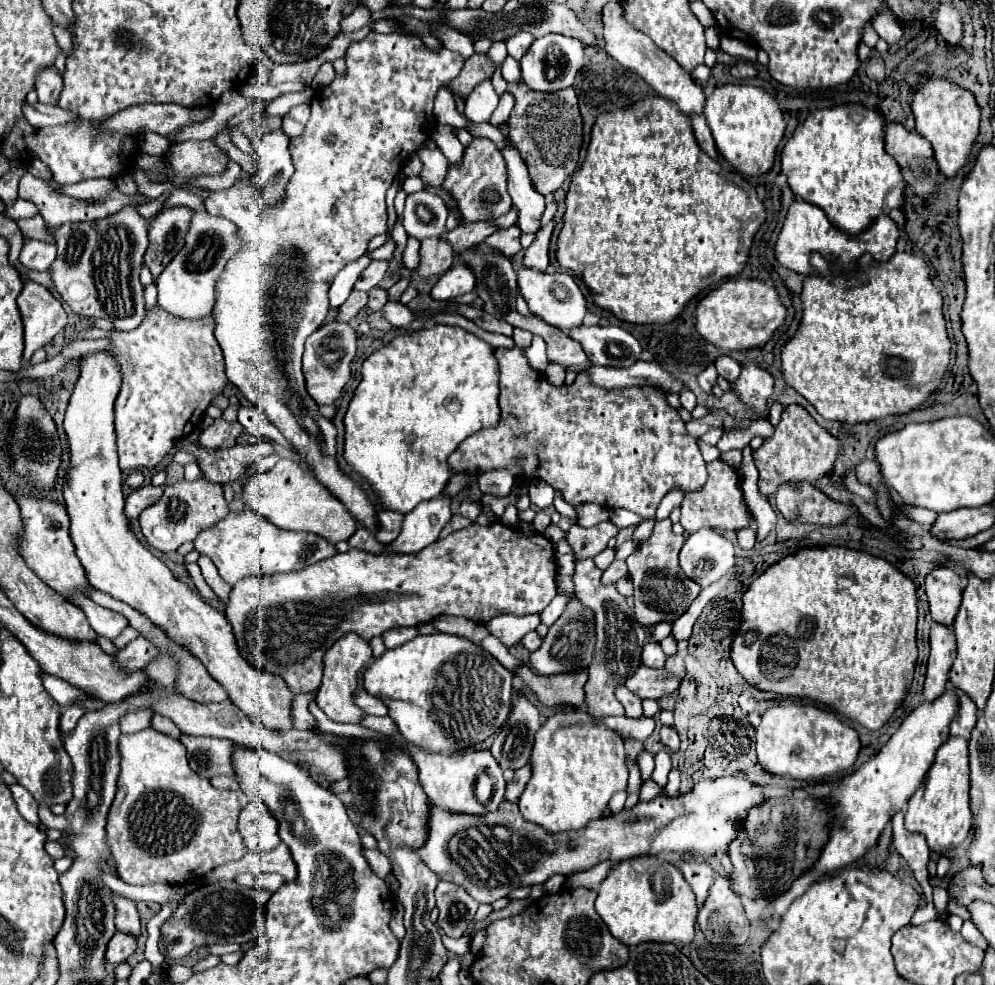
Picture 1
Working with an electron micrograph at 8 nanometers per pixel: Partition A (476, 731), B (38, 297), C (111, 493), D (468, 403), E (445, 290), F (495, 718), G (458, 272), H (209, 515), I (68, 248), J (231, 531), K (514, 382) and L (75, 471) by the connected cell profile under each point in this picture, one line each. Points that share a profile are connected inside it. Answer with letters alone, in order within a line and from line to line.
A F
B
C L
D
E G
H
I
J
K

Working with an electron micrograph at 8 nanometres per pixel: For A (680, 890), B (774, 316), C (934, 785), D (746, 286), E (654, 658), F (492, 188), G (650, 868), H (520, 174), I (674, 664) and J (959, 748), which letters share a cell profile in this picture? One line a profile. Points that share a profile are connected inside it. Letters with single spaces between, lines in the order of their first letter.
A G
B D
C J
E
F
H
I

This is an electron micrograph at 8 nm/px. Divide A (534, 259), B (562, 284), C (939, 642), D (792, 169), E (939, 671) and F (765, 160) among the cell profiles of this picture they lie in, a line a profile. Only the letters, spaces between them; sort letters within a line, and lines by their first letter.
A
B
C E
D
F

